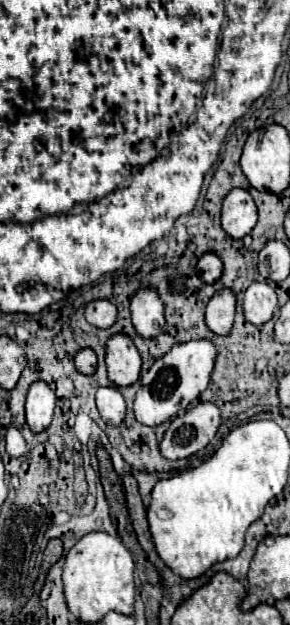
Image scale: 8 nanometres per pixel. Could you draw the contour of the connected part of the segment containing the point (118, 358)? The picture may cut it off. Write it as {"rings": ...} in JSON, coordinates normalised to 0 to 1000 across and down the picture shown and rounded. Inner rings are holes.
{"rings":[[[390,536],[369,549],[369,603],[397,619],[438,619],[479,610],[486,571],[438,536]]]}

